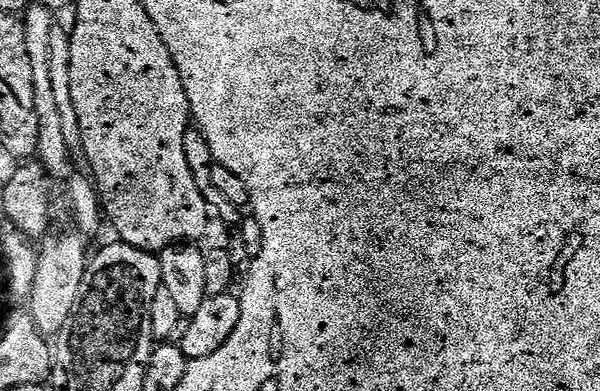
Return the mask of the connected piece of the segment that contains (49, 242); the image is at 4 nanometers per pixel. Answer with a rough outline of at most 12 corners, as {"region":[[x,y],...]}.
{"region":[[47,235],[28,314],[56,336],[79,297],[87,239]]}

